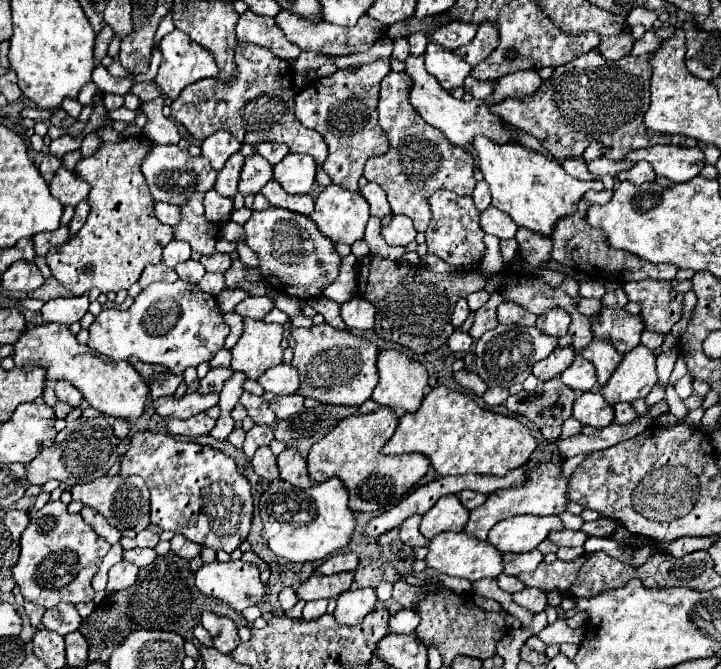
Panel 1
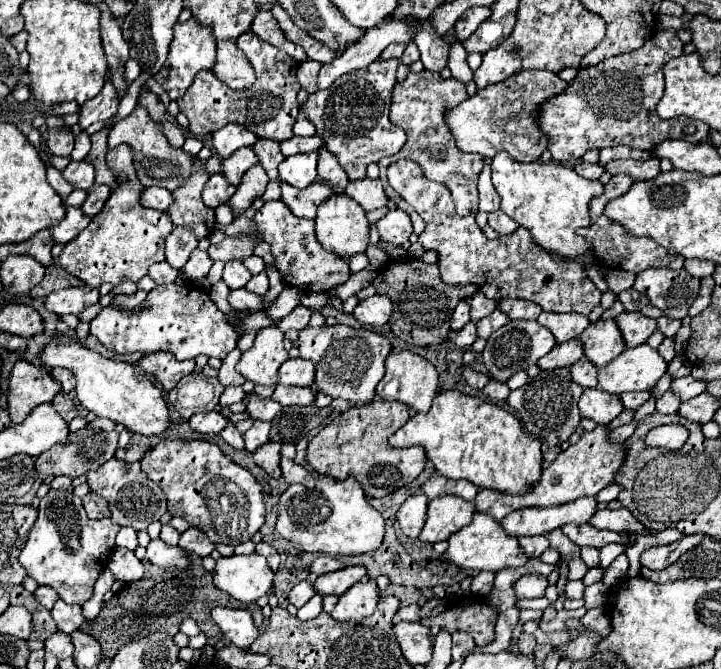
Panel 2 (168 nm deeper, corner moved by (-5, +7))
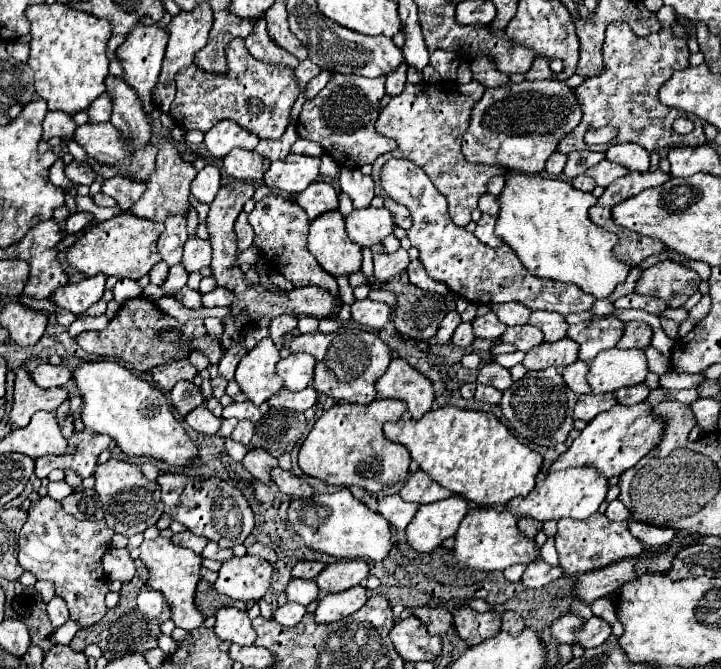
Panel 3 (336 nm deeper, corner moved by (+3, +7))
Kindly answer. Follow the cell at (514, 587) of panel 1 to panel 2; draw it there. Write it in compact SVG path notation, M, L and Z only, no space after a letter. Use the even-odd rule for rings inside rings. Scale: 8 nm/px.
M527 574L513 584L513 590L519 600L531 600L531 598L543 598L547 588L547 578L541 574Z

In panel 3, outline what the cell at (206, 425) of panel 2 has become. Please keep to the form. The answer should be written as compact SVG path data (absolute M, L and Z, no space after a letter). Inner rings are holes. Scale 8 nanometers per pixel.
M201 404L201 406L195 408L193 412L189 412L189 414L185 416L185 422L187 422L193 430L197 430L197 432L201 432L201 434L207 434L207 436L213 436L213 434L219 430L219 426L221 426L221 418L213 416L205 404Z

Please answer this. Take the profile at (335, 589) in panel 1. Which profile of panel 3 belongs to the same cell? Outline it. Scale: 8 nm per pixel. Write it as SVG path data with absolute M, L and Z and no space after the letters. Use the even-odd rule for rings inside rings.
M347 560L347 562L333 562L329 564L319 576L317 586L323 594L343 592L357 584L361 584L369 576L369 566L365 560Z

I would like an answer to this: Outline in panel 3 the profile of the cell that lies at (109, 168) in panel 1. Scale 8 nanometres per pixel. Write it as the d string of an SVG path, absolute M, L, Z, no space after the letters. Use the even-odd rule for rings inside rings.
M123 212L121 216L115 216L107 222L89 226L87 234L69 248L65 260L69 266L77 268L85 276L105 274L105 276L139 280L161 260L157 252L157 238L161 232L163 232L163 222L151 222L131 216L129 212Z

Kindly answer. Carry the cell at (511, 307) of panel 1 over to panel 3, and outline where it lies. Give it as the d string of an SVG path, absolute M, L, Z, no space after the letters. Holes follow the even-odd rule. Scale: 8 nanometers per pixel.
M505 302L505 304L491 304L491 310L497 314L497 318L507 326L519 326L529 320L531 310L523 306L521 302Z

